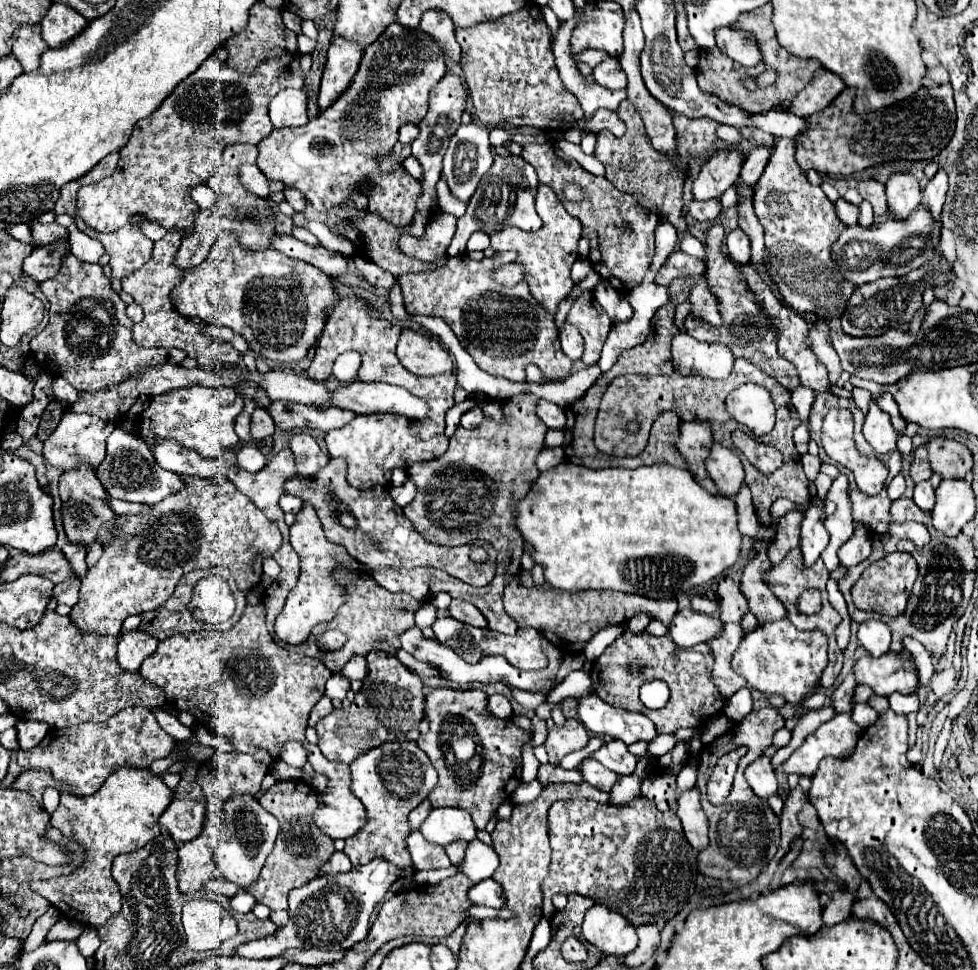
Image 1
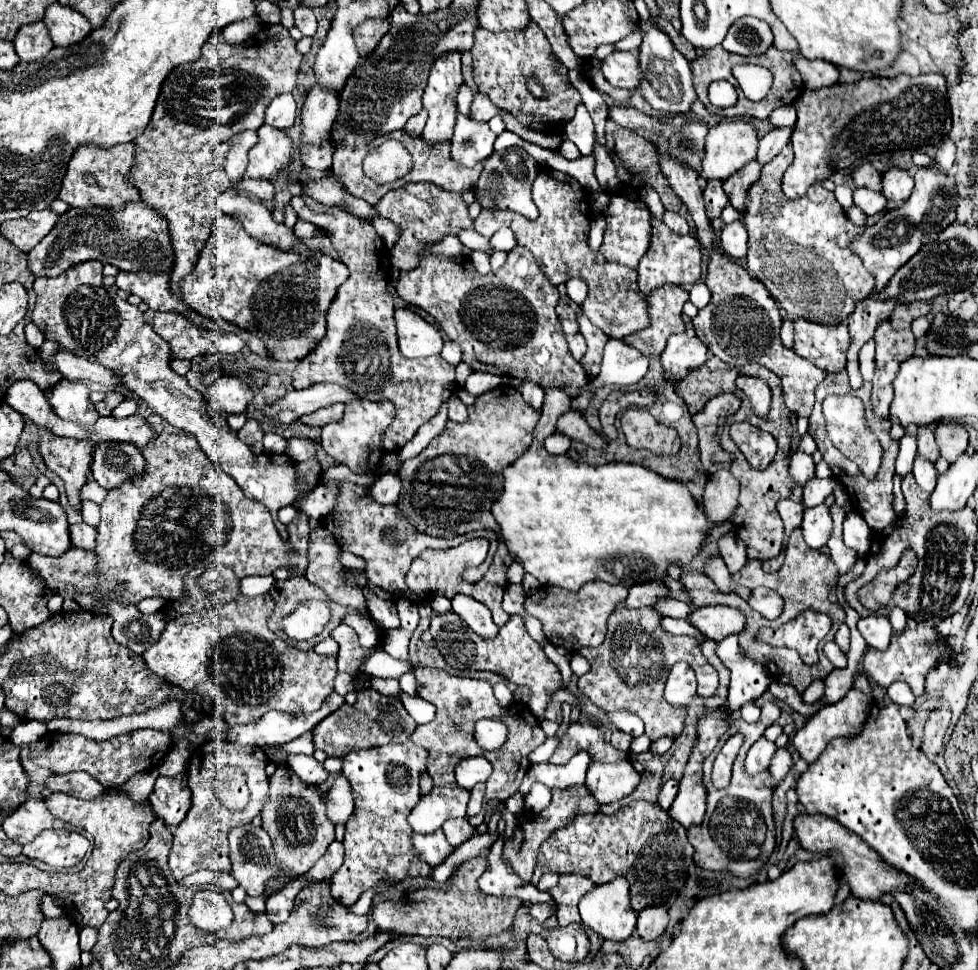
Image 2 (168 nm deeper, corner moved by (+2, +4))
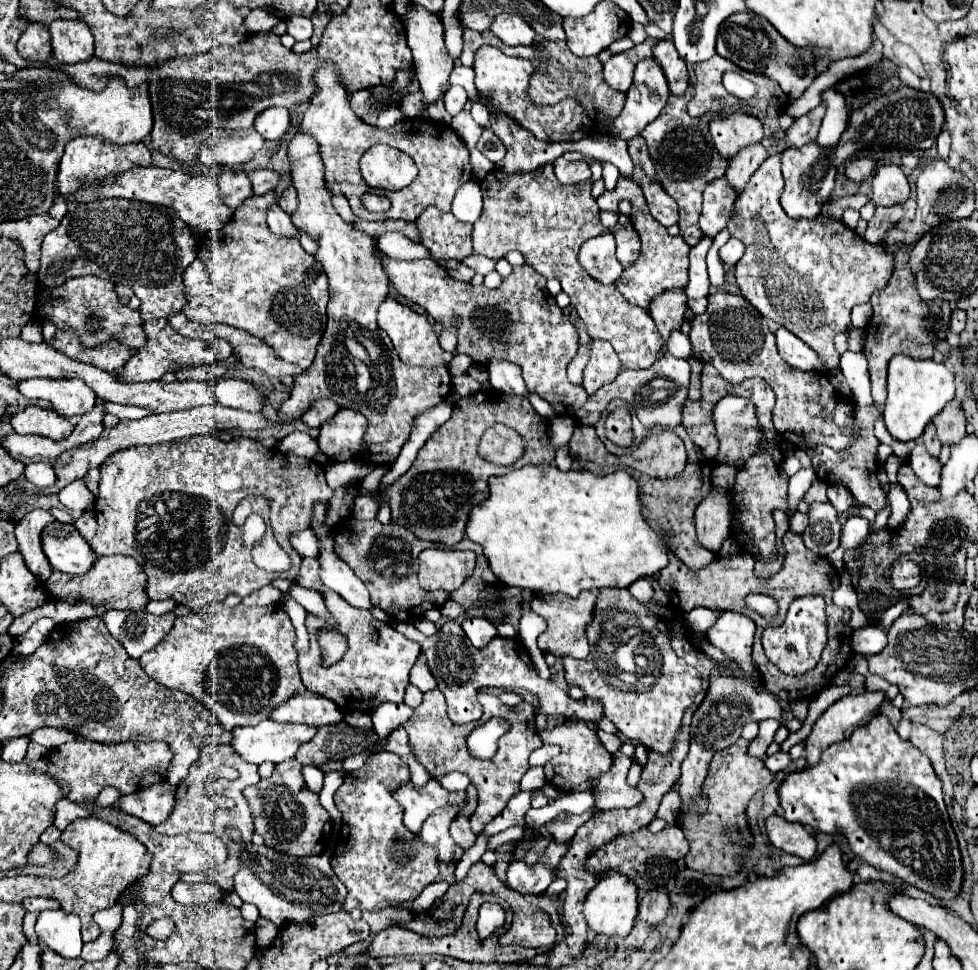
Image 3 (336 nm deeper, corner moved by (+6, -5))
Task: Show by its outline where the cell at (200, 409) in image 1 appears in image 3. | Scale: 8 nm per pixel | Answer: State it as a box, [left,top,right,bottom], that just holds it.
[215,379,263,411]

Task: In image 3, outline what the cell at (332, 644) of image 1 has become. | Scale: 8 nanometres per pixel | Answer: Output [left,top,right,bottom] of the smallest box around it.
[297,561,421,713]

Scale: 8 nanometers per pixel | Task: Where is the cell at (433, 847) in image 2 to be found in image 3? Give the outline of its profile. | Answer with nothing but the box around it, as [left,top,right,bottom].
[419,811,463,863]

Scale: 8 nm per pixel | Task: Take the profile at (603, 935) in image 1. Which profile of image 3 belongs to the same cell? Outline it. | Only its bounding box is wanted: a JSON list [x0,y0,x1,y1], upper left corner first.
[583,875,637,937]

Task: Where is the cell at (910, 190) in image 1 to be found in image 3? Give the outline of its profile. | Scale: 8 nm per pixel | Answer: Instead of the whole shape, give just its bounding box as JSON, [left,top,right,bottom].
[873,165,909,205]

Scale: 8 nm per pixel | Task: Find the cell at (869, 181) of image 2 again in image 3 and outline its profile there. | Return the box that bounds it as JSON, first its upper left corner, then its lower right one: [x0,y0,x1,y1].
[845,157,875,183]

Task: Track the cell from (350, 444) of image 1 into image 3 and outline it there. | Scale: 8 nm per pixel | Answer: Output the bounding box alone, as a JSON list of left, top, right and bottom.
[319,409,367,461]

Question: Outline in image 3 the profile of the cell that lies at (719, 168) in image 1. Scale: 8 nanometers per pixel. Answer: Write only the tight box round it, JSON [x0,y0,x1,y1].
[709,115,763,157]

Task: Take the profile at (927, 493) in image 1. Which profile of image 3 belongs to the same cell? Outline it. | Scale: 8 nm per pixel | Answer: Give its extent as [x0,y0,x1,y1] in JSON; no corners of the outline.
[909,445,941,487]

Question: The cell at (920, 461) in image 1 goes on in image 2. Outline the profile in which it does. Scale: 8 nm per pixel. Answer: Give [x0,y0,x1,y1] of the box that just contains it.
[917,428,939,462]

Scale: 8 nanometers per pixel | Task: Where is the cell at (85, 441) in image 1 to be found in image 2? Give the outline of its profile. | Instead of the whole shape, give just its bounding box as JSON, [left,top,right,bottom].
[49,382,99,424]

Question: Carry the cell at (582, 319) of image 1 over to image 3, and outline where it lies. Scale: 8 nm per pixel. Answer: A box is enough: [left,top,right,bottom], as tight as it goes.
[583,341,621,395]

